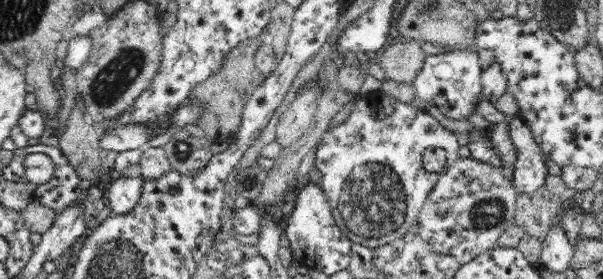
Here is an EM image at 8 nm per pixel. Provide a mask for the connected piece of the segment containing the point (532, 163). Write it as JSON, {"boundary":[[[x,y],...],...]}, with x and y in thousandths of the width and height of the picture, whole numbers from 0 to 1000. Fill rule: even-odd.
{"boundary":[[[851,423],[844,437],[844,470],[857,530],[849,667],[857,695],[886,688],[905,659],[909,631],[905,548],[889,513],[879,455],[866,423]]]}

